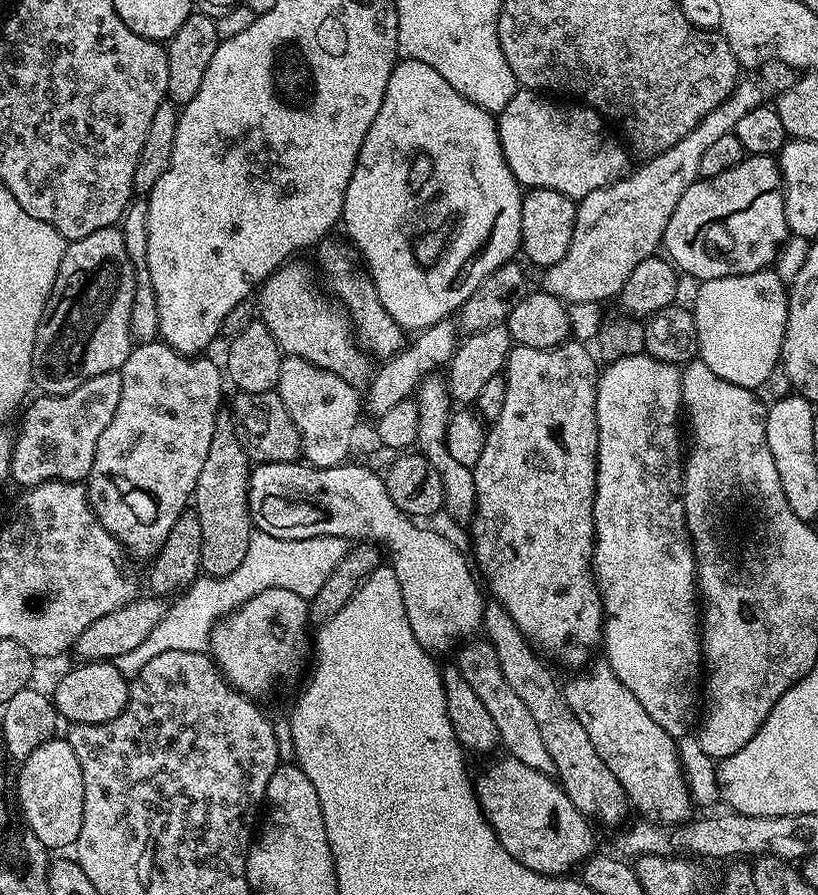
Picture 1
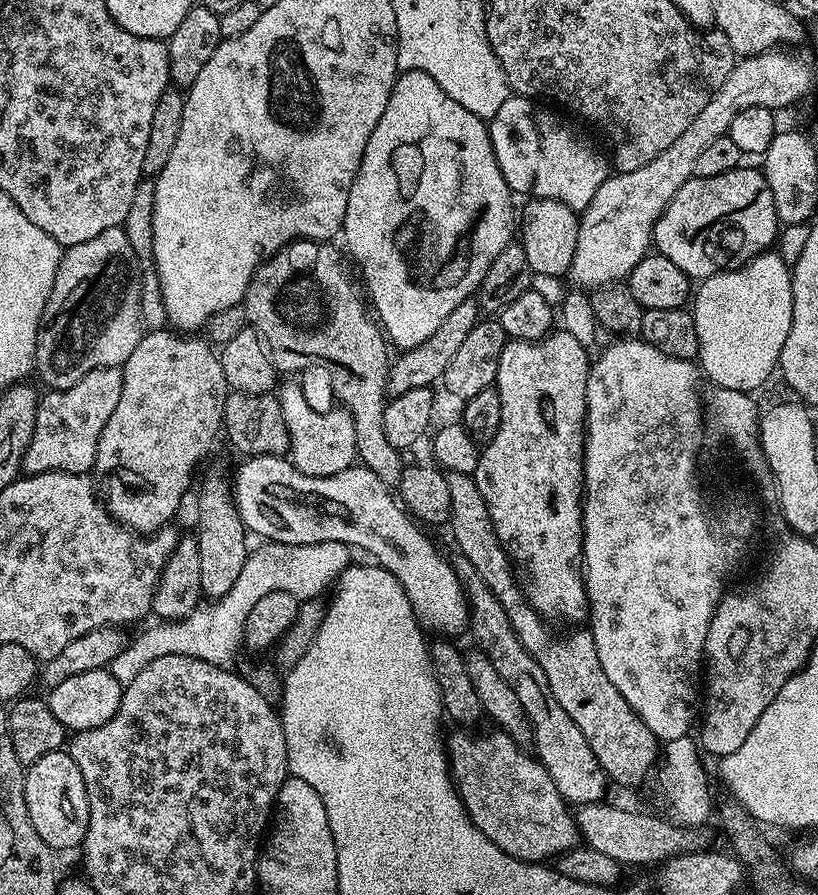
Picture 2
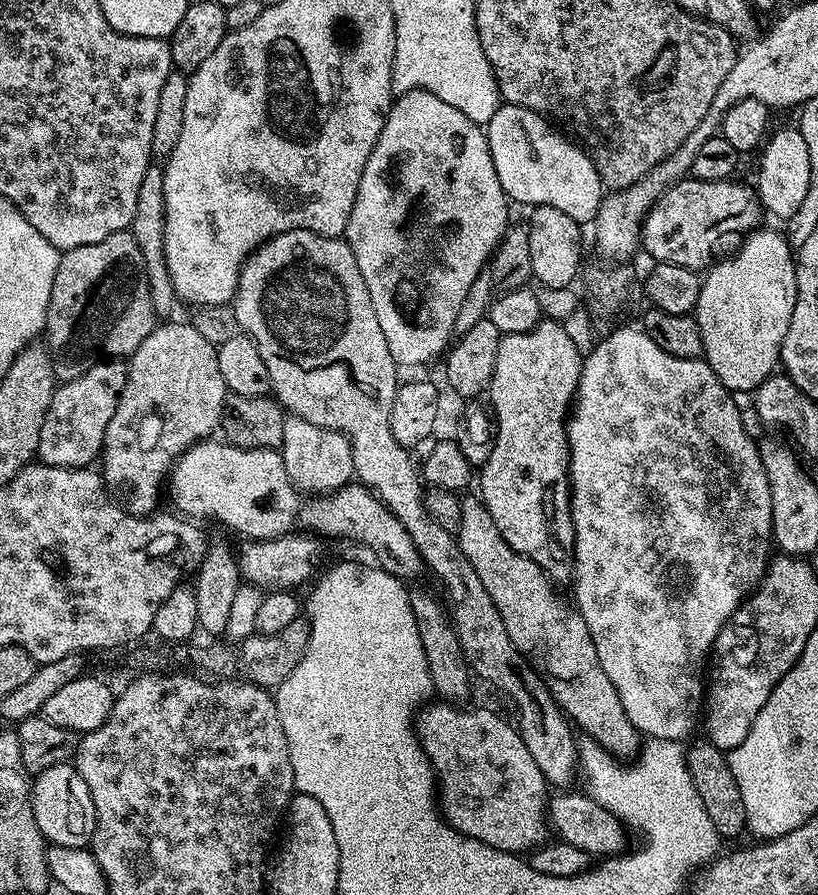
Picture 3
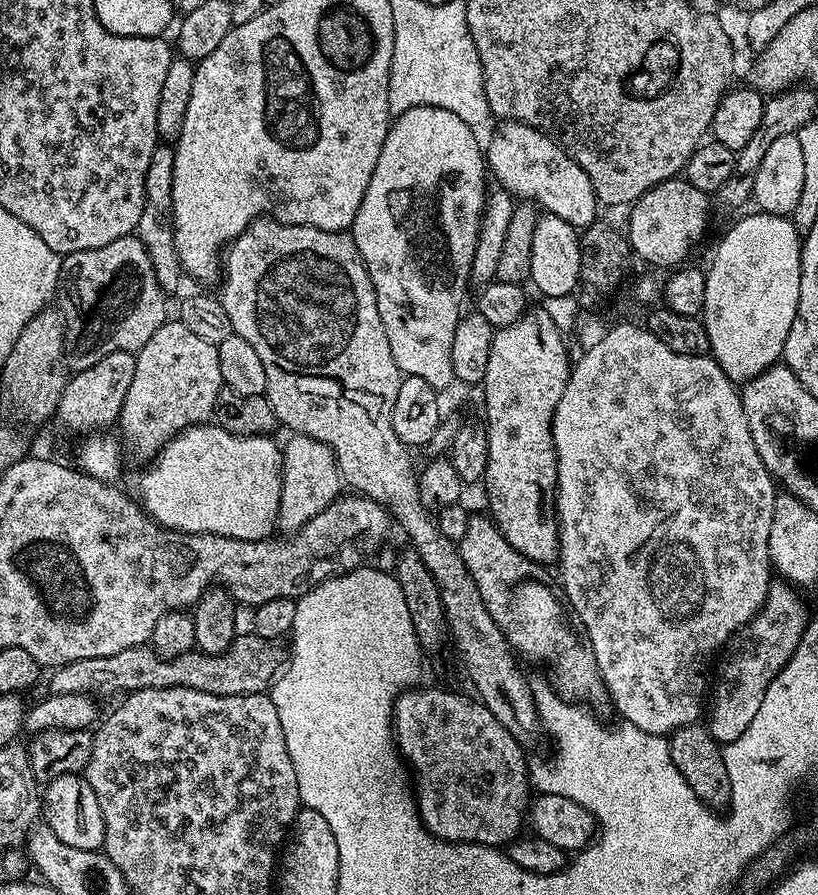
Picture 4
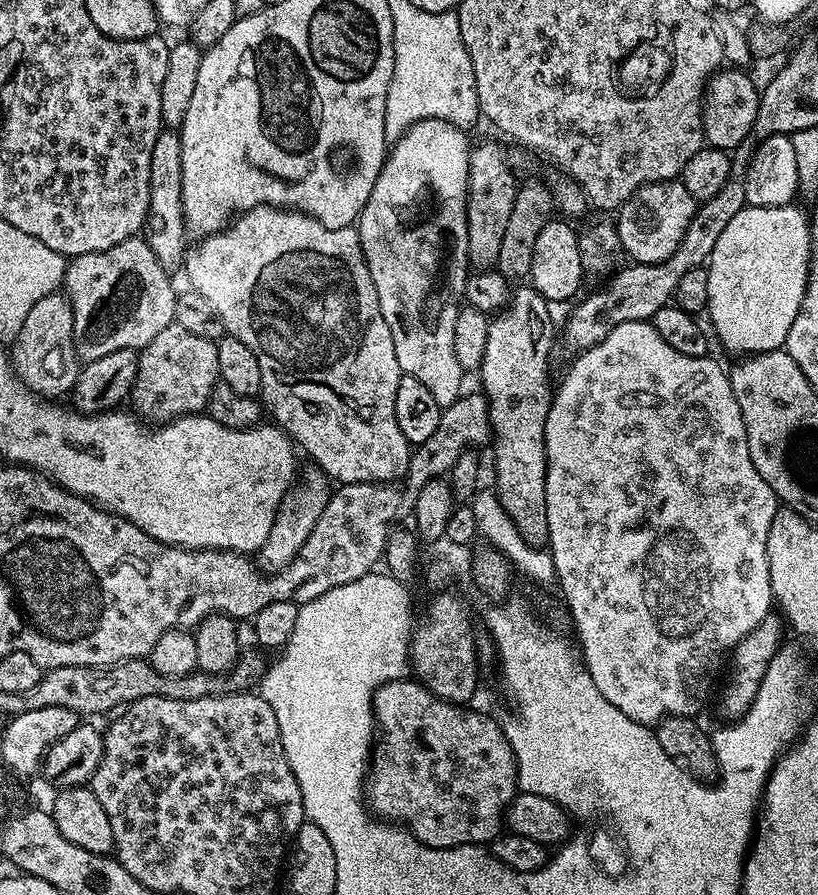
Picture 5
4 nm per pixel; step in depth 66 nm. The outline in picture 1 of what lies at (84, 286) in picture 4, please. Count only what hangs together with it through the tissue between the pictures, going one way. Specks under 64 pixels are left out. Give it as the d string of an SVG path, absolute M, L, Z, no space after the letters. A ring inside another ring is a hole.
M119 227L103 228L94 230L94 234L86 234L86 238L78 238L71 241L65 247L62 254L62 262L58 266L56 281L52 287L52 293L48 296L48 301L44 307L44 313L40 319L40 324L36 327L36 337L34 338L34 354L32 355L32 383L46 396L61 396L70 394L70 390L78 390L82 382L90 382L90 378L98 378L98 374L107 372L119 372L126 362L126 358L131 354L134 347L132 331L130 330L130 310L134 307L134 290L136 289L136 275L134 266L130 262L130 254L126 254L126 242L122 242L122 234Z

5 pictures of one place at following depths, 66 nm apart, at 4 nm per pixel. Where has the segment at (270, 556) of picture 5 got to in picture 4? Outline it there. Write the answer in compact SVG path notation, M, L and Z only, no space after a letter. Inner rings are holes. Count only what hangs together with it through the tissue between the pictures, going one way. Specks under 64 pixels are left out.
M299 434L289 435L288 441L283 441L280 465L282 466L282 486L280 487L280 502L276 506L275 527L284 531L284 534L291 534L302 530L310 518L322 514L322 510L332 507L337 496L342 492L342 481L340 471L336 465L336 456L322 442L318 442L309 436Z

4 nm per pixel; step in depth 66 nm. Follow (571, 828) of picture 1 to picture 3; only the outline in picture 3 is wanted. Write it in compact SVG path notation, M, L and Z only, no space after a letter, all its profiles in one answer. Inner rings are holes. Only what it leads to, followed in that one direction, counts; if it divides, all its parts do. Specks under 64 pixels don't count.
M431 702L425 703L423 707L417 711L414 717L414 727L416 730L416 738L420 742L420 749L428 755L428 760L432 764L435 783L438 785L438 808L442 813L443 819L446 821L449 829L457 828L464 836L469 836L472 840L477 840L480 844L492 848L497 853L512 852L508 854L528 854L532 849L540 847L550 836L550 825L548 823L548 802L550 799L550 785L548 780L542 774L542 770L538 770L534 758L530 755L530 750L526 750L526 742L522 742L520 730L515 723L503 720L496 712L491 712L488 708L468 708L469 706L453 706L447 702Z

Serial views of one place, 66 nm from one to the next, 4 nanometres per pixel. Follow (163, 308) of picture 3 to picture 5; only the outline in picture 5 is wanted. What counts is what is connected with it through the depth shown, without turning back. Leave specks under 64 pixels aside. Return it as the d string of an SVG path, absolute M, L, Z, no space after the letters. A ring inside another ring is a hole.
M161 130L158 138L154 138L154 150L150 153L150 206L144 219L142 239L154 250L154 258L169 274L176 274L184 267L186 255L186 229L184 227L184 211L182 210L182 142L179 131Z

